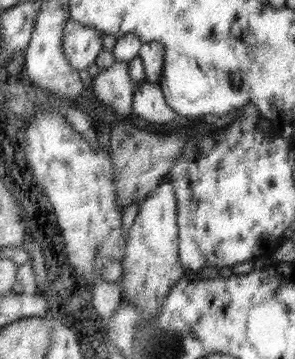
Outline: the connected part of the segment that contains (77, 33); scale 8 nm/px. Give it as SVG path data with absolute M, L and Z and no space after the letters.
M73 19L65 25L65 56L77 70L89 69L89 65L96 63L99 54L104 50L105 32L85 26Z

